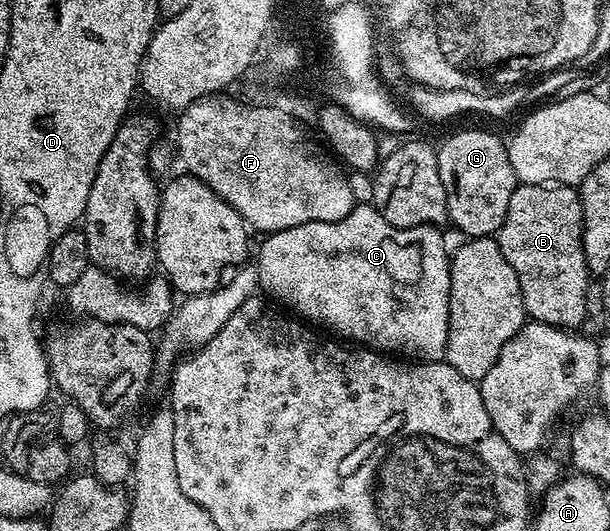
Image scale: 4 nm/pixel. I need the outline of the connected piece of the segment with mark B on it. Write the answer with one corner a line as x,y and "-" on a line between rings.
549,184
546,186
517,185
514,196
510,196
510,208
506,208
506,220
500,225
498,241
502,256
506,256
510,268
518,276
522,288
525,315
531,321
545,322
569,332
585,325
586,300
590,296
588,281
590,275
586,268
586,256
582,252
582,232
584,213
580,195
573,187

